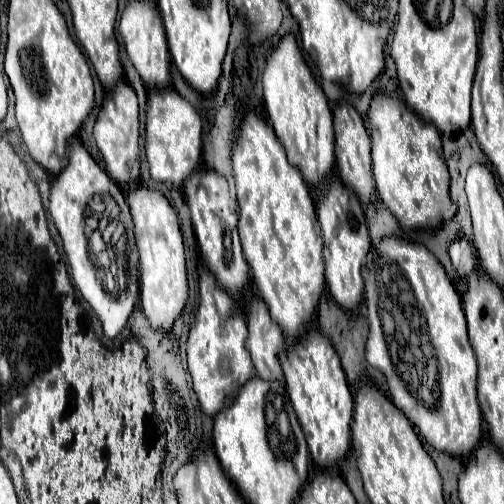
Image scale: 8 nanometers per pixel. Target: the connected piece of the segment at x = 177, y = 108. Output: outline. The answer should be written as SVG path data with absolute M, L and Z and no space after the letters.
M173 88L151 90L147 100L147 134L145 134L145 156L151 178L181 188L185 178L199 168L201 148L203 148L201 118L195 112L195 108L185 98L181 98Z

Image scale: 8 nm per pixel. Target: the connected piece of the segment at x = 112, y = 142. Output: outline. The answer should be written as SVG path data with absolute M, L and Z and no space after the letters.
M121 80L115 86L115 90L111 92L111 98L101 108L95 128L93 128L93 134L95 134L97 146L103 154L107 174L121 186L137 184L139 172L141 172L141 164L139 164L139 106L137 106L135 90L125 80Z

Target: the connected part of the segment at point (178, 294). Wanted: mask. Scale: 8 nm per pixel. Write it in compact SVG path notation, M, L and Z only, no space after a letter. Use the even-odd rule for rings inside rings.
M143 184L133 186L133 190L123 188L123 192L135 222L135 238L141 262L141 308L149 326L167 334L187 302L187 272L179 220L161 192L149 190Z

